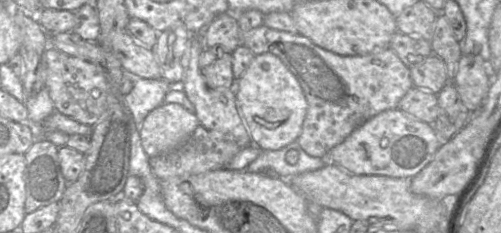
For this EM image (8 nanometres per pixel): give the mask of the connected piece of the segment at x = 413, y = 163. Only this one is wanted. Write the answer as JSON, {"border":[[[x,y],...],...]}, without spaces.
{"border":[[[398,108],[389,109],[367,120],[342,143],[333,147],[327,161],[356,175],[413,178],[433,160],[441,143],[431,124]]]}

